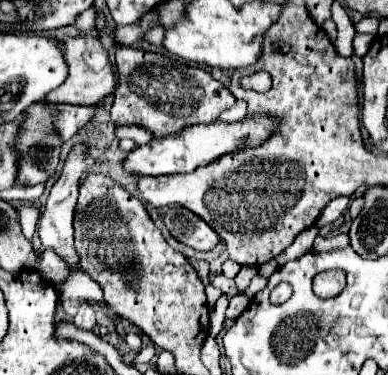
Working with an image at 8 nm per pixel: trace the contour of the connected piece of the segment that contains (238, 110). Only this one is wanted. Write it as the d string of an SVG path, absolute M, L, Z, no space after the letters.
M237 100L233 108L225 110L225 112L223 112L221 116L219 116L219 120L227 120L227 122L237 122L237 120L241 120L241 118L243 118L245 114L247 114L247 108L245 108L245 100Z

